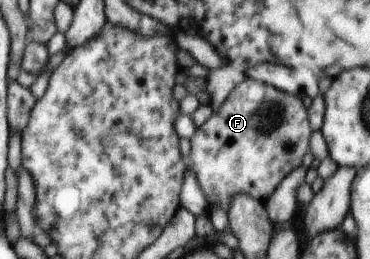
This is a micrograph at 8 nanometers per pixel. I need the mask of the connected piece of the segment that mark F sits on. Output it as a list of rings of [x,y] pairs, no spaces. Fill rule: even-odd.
[[[245,78],[227,94],[227,99],[221,103],[221,107],[213,111],[203,125],[197,127],[193,137],[189,139],[190,151],[185,167],[190,167],[194,173],[208,209],[216,207],[227,213],[231,205],[229,201],[237,193],[249,195],[264,203],[279,182],[297,165],[302,165],[305,153],[308,152],[311,131],[307,106],[302,99],[269,84]]]

